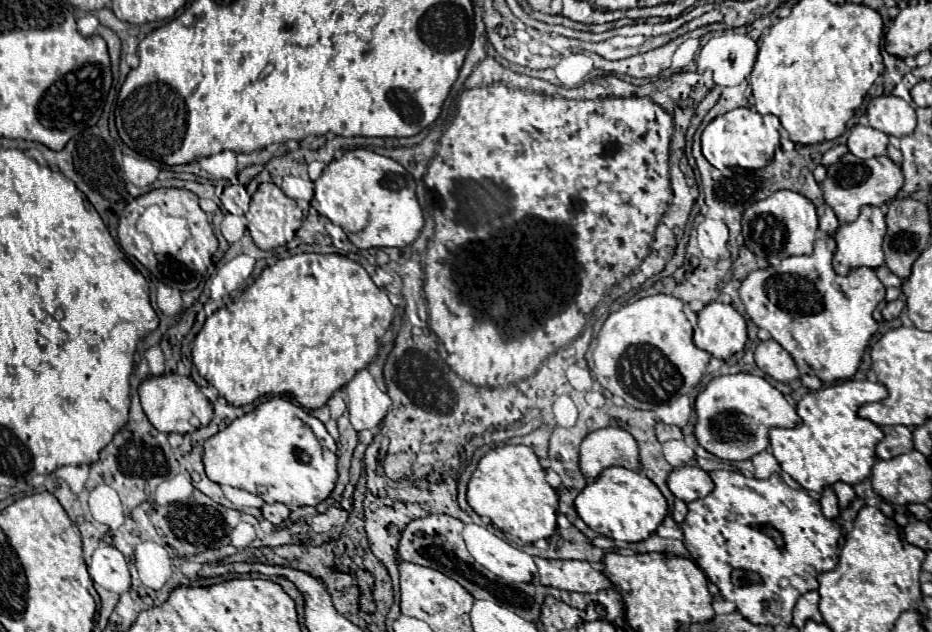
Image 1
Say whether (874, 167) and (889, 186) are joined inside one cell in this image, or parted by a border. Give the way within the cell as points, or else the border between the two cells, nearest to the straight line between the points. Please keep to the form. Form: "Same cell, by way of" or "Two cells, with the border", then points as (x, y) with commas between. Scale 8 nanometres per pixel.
Same cell, by way of (887, 173)

